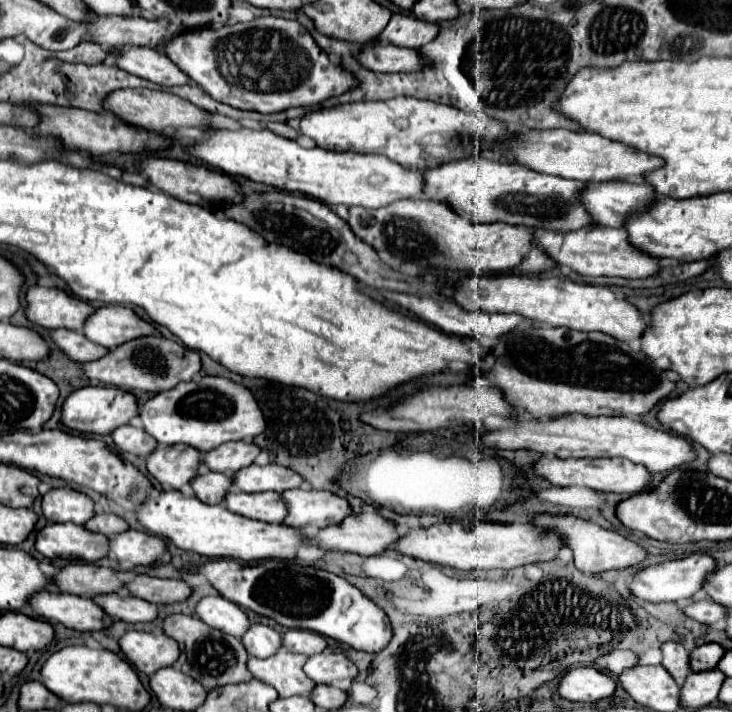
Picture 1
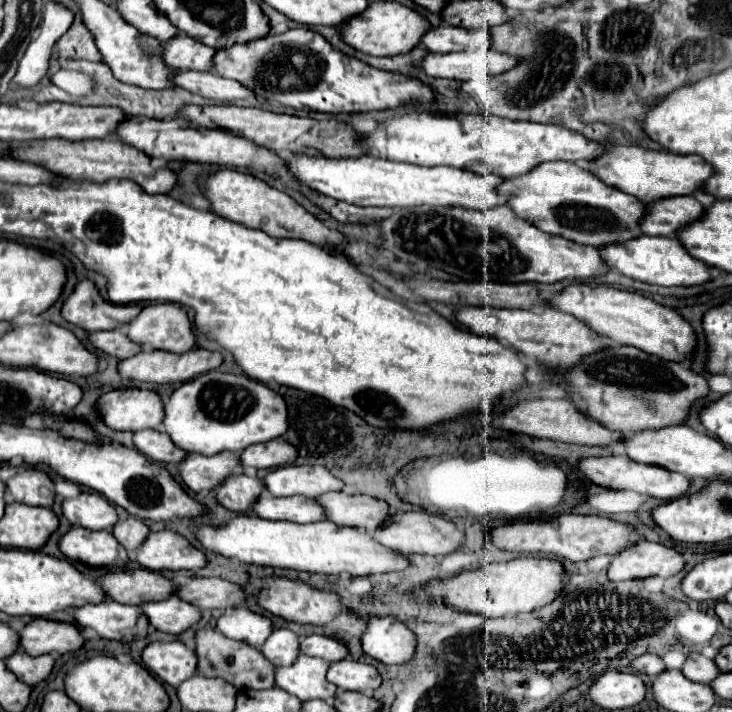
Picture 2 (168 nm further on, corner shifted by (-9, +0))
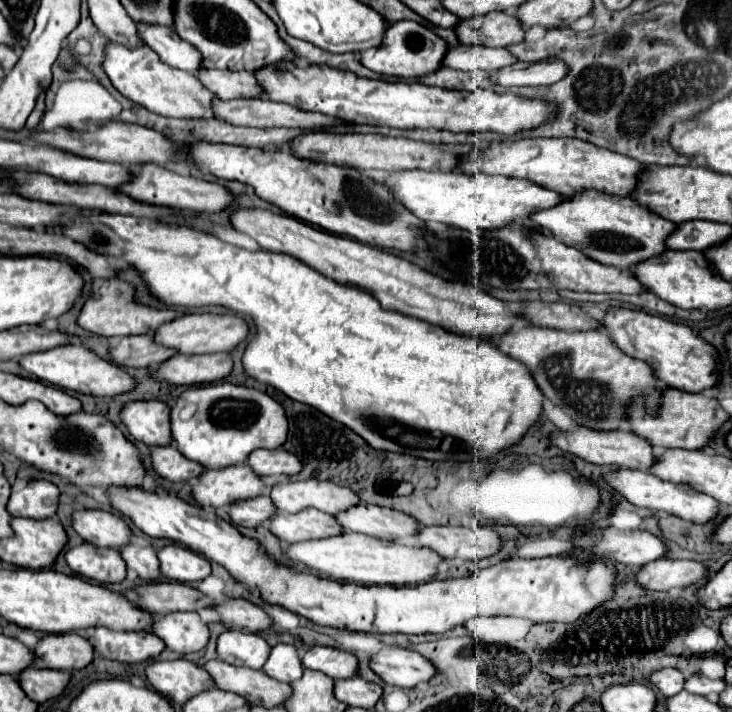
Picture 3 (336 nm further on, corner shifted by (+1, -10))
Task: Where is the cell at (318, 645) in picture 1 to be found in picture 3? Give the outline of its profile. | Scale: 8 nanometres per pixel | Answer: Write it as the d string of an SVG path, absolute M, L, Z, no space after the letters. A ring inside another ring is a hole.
M314 646L302 656L304 668L324 672L326 676L340 680L340 678L350 678L356 674L356 656L350 652L342 652L336 648L324 648L324 646Z

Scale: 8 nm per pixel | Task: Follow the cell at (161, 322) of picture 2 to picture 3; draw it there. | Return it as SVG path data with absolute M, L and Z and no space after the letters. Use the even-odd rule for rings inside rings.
M186 314L180 316L176 320L164 322L162 326L158 326L152 332L152 340L160 346L172 348L178 354L212 354L212 352L228 352L234 346L238 346L248 334L248 326L242 318L234 316L234 314L224 314L224 316L216 316L216 314Z

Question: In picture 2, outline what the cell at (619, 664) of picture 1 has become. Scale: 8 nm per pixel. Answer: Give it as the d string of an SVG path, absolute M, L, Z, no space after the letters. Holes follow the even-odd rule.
M644 654L640 656L636 662L632 662L632 668L636 672L646 672L650 676L658 676L666 670L666 664L662 662L660 656L654 656L654 654Z

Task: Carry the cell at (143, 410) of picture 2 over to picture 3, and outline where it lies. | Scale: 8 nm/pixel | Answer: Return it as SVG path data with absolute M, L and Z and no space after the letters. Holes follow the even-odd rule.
M128 402L120 408L120 420L132 438L148 446L168 446L170 436L170 408L164 402Z

